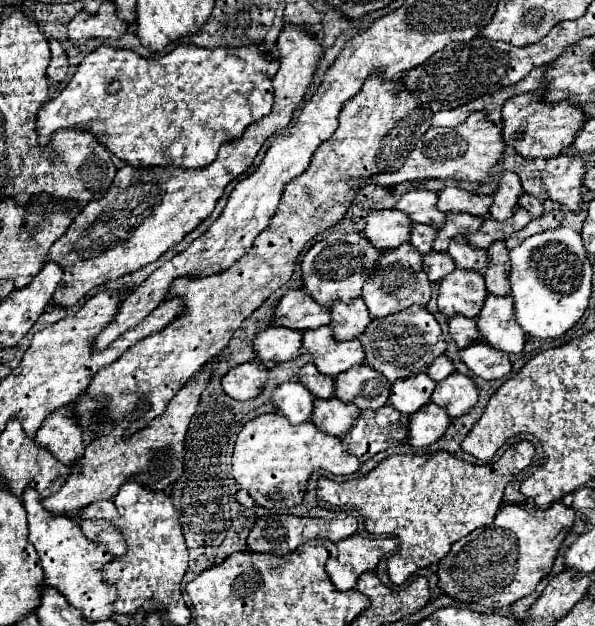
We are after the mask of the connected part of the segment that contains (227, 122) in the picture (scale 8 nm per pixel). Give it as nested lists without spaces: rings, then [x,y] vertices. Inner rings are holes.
[[[102,45],[84,57],[66,89],[38,111],[38,143],[40,147],[48,147],[56,131],[78,129],[92,133],[98,143],[132,167],[202,169],[216,159],[220,145],[242,137],[248,125],[272,111],[272,77],[278,71],[278,61],[268,63],[268,57],[258,47],[202,49],[196,45],[178,45],[164,57],[144,59],[130,49]]]

